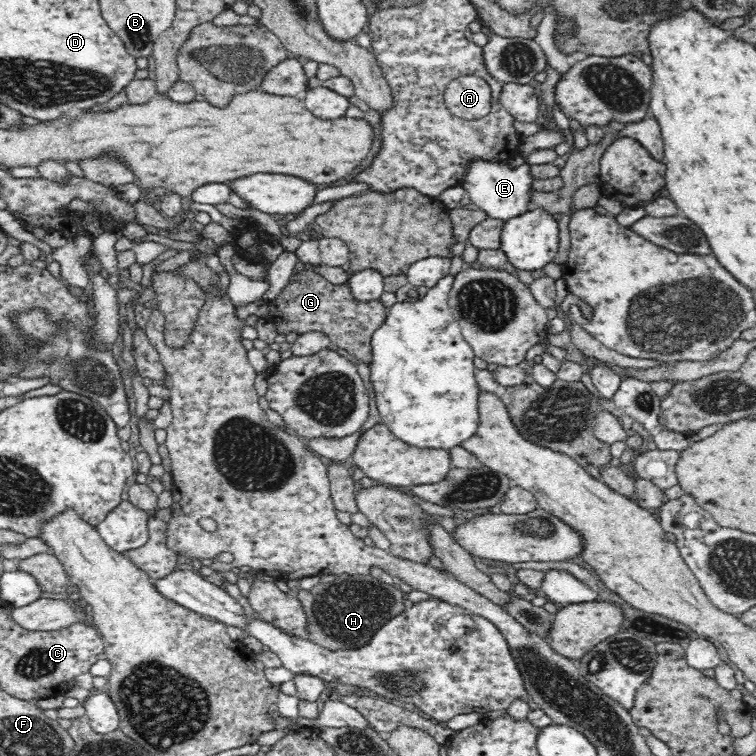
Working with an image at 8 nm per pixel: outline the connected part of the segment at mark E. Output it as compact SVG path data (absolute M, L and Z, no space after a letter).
M474 159L474 162L469 163L459 185L464 188L465 195L468 195L471 202L474 202L482 211L488 212L489 218L506 222L516 216L524 215L529 210L530 190L534 182L529 172L530 167L526 163L518 167L511 167L508 161L494 162Z

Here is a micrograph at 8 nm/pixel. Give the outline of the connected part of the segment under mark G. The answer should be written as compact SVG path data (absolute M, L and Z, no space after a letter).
M310 268L292 273L288 284L268 303L268 312L259 320L268 321L278 334L320 332L330 343L343 348L354 365L371 363L371 338L387 317L388 308L378 300L356 300L348 282L331 284L320 273Z

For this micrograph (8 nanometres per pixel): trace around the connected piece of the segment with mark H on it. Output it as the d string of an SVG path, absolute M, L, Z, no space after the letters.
M371 574L338 575L334 581L318 583L310 590L296 590L307 622L307 639L329 650L360 648L390 618L404 608L404 597L396 585L386 584Z

